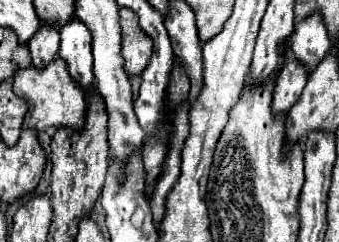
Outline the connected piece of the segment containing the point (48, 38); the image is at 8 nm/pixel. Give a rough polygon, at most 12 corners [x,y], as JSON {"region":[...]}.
{"region":[[43,24],[27,42],[35,68],[59,50],[59,32]]}

